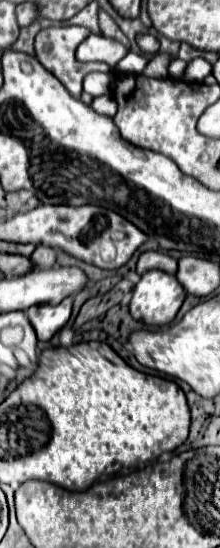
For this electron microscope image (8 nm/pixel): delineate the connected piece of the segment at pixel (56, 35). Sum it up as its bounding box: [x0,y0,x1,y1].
[35,26,107,98]

